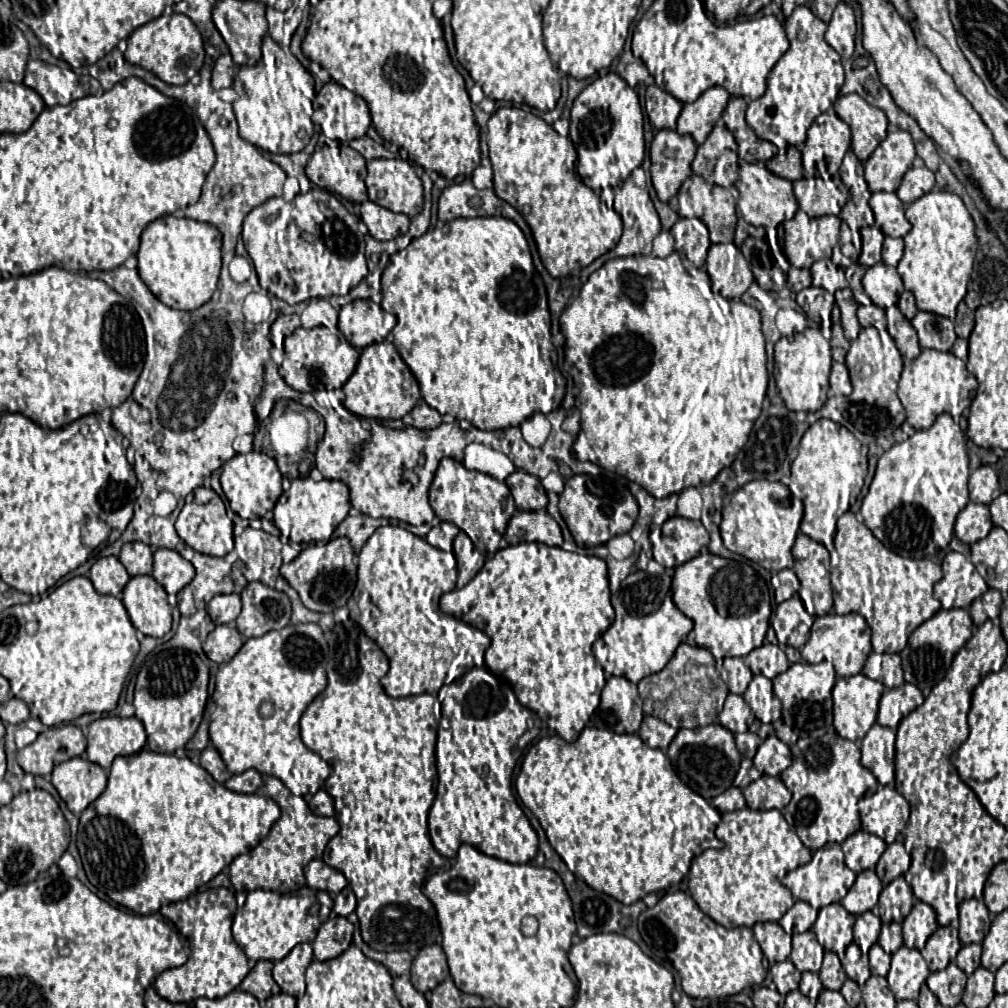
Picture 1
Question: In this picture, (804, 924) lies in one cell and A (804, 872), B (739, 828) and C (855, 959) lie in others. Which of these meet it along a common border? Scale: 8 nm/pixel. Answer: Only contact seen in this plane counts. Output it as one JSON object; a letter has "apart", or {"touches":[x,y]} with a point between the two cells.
{"A":{"touches":[808,903]},"B":{"touches":[786,911]},"C":"apart"}

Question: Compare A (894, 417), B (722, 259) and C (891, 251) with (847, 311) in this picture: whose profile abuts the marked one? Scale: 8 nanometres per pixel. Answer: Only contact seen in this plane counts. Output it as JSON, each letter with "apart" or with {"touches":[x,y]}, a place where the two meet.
{"A":{"touches":[857,335]},"B":"apart","C":"apart"}

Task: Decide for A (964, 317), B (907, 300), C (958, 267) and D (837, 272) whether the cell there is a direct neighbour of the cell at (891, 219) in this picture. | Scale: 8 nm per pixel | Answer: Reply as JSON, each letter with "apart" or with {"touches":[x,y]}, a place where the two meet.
{"A":"apart","B":"apart","C":{"touches":[908,220]},"D":"apart"}

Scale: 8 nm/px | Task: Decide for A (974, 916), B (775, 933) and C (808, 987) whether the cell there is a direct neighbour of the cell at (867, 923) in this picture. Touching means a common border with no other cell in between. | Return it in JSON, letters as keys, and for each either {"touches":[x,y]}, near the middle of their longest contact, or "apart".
{"A":"apart","B":"apart","C":"apart"}

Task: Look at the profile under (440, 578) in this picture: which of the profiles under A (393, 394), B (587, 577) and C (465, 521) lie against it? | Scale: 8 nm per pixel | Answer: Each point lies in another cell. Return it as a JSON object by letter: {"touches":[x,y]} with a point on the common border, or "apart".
{"A":"apart","B":{"touches":[465,622]},"C":"apart"}

